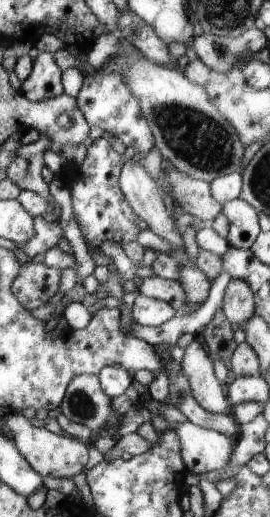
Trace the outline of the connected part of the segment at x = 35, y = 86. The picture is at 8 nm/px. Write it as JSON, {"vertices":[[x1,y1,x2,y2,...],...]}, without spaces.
{"vertices":[[41,52,33,60,29,77,21,84,20,92,31,102,43,101,66,92,62,86,63,72,51,52]]}

